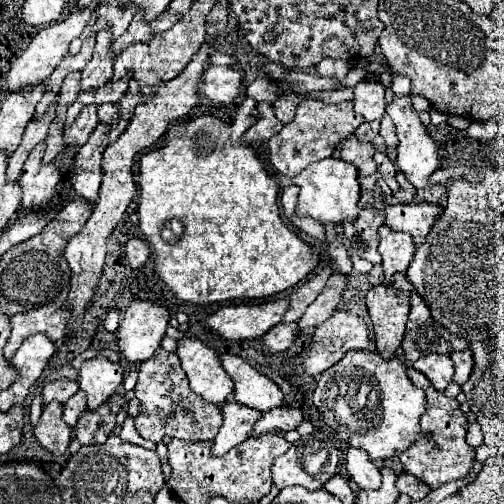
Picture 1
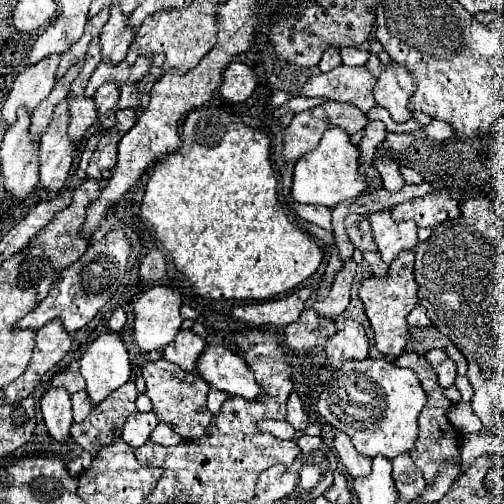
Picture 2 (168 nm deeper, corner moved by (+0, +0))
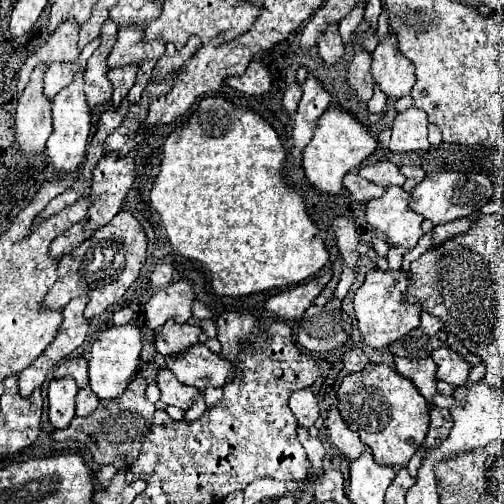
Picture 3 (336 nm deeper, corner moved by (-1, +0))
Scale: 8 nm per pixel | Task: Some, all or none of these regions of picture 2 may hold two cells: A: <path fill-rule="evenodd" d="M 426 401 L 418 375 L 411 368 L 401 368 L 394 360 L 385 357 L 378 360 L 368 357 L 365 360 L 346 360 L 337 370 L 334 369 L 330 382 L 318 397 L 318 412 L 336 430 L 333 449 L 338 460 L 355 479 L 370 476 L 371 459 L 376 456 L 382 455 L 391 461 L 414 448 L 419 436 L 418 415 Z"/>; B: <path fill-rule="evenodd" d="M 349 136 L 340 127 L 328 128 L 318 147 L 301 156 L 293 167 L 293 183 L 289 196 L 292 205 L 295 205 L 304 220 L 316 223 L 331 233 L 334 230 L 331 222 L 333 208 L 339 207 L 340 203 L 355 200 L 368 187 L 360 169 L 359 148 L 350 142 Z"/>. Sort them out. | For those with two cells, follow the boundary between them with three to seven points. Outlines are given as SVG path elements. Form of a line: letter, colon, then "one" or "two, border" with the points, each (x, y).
A: two, border (336, 431), (343, 431), (353, 447), (360, 454), (370, 459)
B: two, border (290, 199), (293, 198), (304, 204), (323, 205), (332, 209)

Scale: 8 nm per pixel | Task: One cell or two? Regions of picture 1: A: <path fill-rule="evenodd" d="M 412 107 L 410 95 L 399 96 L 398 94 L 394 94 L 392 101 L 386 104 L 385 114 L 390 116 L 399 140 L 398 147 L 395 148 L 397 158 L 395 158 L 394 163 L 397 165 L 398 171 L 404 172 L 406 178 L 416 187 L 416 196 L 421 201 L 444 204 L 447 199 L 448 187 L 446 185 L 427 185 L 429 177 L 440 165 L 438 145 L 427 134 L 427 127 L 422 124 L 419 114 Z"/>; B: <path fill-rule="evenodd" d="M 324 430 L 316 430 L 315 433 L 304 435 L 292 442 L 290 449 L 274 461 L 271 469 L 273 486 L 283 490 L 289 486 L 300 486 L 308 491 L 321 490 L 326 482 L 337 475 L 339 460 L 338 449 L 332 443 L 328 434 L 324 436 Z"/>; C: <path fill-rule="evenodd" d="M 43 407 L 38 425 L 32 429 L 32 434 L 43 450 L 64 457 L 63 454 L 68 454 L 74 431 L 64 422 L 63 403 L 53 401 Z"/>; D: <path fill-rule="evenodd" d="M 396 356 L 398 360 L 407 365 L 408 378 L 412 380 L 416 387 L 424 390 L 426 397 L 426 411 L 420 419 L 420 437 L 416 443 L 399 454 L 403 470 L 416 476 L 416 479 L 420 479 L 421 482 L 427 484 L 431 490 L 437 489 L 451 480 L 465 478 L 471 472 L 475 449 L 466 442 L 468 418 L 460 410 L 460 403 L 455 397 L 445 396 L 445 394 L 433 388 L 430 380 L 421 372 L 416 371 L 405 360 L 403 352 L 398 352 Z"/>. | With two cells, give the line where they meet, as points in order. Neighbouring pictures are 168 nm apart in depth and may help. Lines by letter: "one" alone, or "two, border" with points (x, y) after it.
A: one
B: one
C: one
D: one

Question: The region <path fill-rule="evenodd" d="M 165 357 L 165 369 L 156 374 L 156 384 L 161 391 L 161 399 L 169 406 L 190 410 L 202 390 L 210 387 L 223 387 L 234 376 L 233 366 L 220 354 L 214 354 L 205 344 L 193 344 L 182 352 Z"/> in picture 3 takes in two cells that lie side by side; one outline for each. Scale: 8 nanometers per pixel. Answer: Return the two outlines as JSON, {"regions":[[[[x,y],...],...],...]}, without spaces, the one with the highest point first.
{"regions":[[[[193,344],[182,352],[165,357],[165,369],[173,372],[181,384],[202,391],[210,387],[223,387],[234,376],[233,366],[220,354],[214,354],[205,344]]],[[[159,369],[156,379],[158,389],[161,391],[160,400],[169,406],[188,411],[199,398],[200,391],[197,388],[181,384],[173,372],[168,369]]]]}

